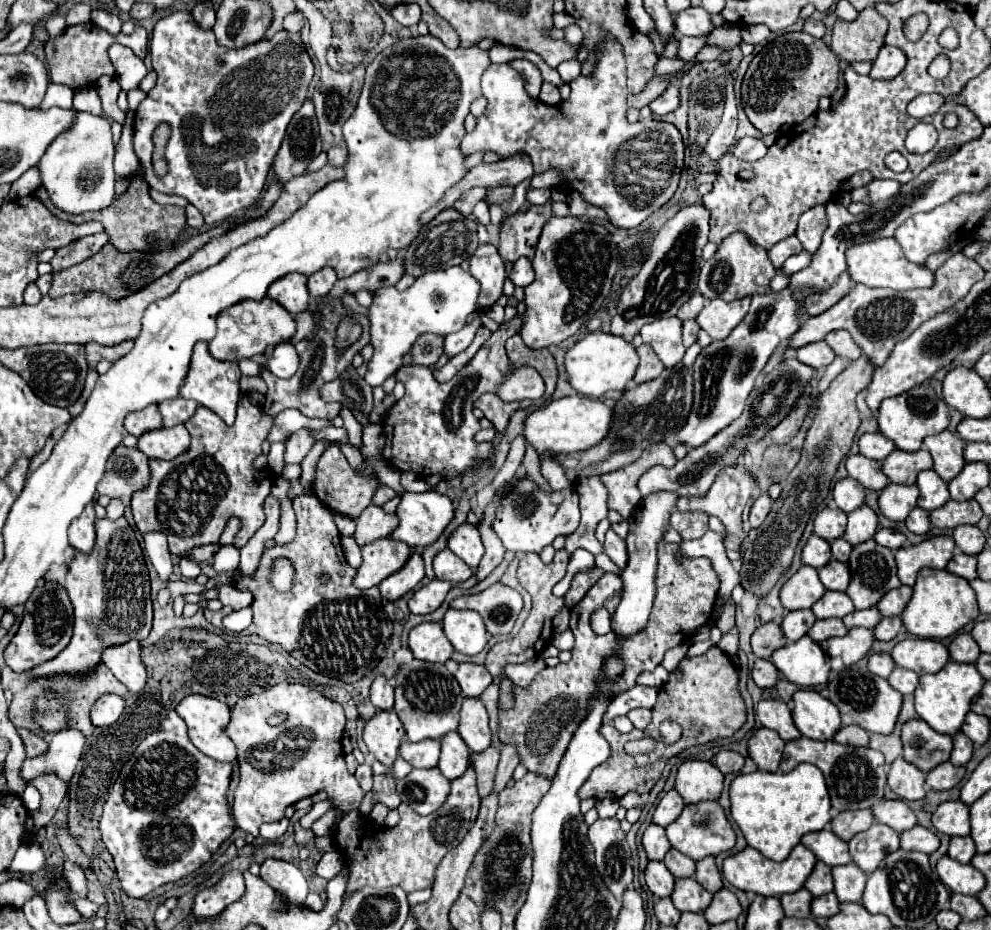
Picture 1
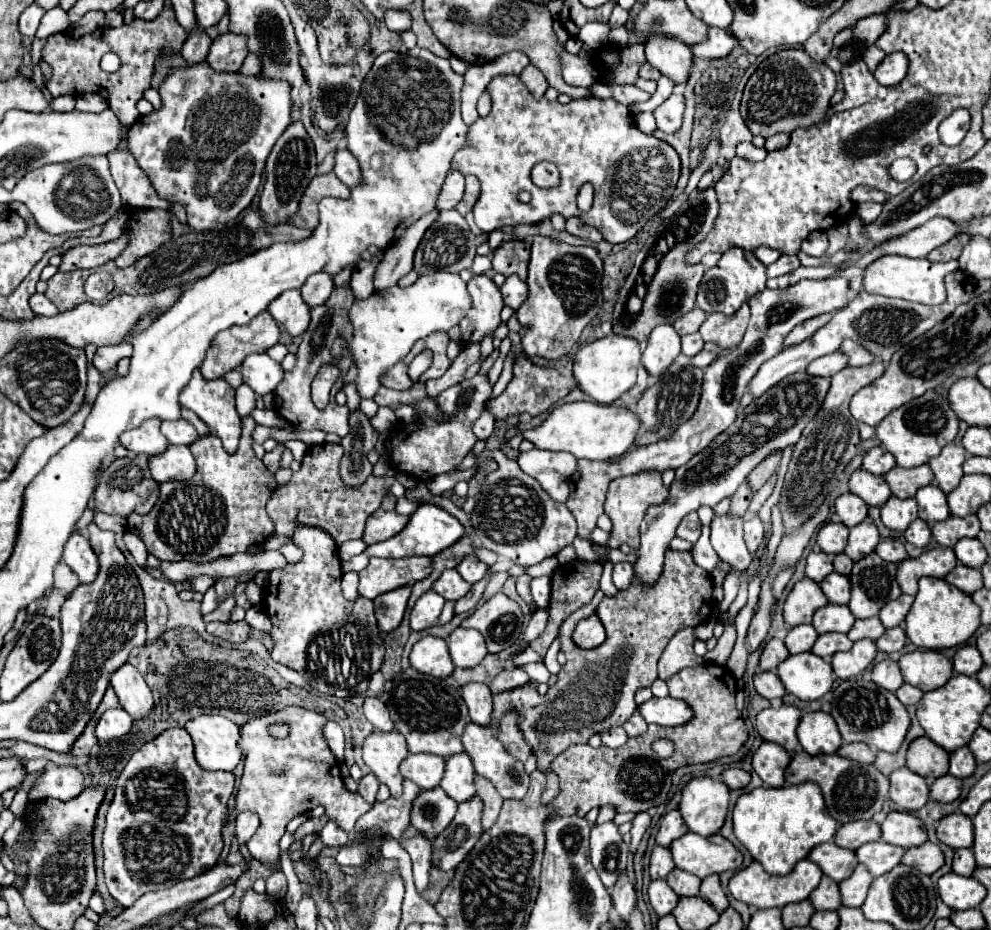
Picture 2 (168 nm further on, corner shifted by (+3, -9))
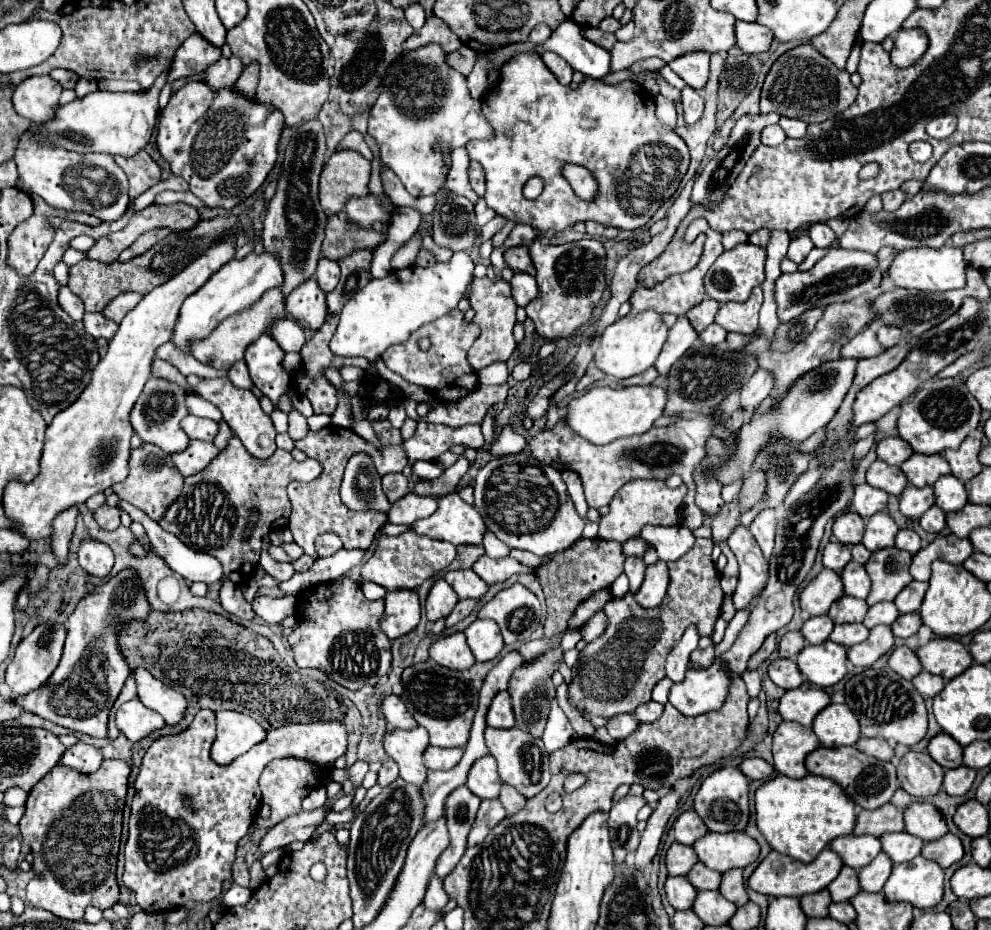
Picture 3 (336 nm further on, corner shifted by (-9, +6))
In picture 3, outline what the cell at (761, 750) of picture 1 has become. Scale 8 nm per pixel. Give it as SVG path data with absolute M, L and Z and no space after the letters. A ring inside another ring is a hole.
M782 722L772 740L772 754L774 754L774 768L778 774L790 778L806 776L804 758L808 752L820 746L818 738L814 736L812 728L800 726L798 722Z

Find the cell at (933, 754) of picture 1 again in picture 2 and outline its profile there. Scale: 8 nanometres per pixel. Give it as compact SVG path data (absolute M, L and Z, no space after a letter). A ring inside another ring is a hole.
M920 737L908 747L906 765L908 769L926 779L936 779L948 773L948 753L936 743L932 743L928 737Z

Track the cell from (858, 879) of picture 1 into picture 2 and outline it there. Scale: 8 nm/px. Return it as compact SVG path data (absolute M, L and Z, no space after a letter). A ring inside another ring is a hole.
M860 863L856 867L856 871L848 879L844 879L840 883L842 903L846 907L860 907L864 903L864 899L866 899L866 893L868 893L868 887L870 887L872 879L874 877L870 875L870 871L866 871L866 867Z

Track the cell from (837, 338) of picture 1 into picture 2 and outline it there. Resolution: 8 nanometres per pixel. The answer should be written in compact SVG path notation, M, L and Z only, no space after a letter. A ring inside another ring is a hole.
M846 339L840 349L842 349L842 353L846 353L850 357L850 365L854 365L854 367L868 365L868 363L872 363L876 359L874 355L870 355L870 351L866 351L862 345L858 345L858 343L850 341L850 339Z

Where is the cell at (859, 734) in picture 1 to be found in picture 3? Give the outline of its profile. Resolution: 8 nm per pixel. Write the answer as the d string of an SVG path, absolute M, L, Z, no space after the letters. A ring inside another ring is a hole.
M860 738L856 742L856 748L878 760L890 760L894 756L894 748L884 738Z

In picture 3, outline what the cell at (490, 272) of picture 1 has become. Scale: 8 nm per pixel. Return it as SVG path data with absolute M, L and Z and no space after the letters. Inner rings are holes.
M488 276L484 278L474 278L470 284L470 294L468 300L476 312L474 316L474 324L480 328L480 336L478 340L472 344L472 348L468 350L468 362L474 370L480 370L484 366L488 366L494 360L508 360L510 354L516 348L516 340L512 336L512 328L516 324L516 304L514 298L510 294L510 284L502 278L490 280Z

